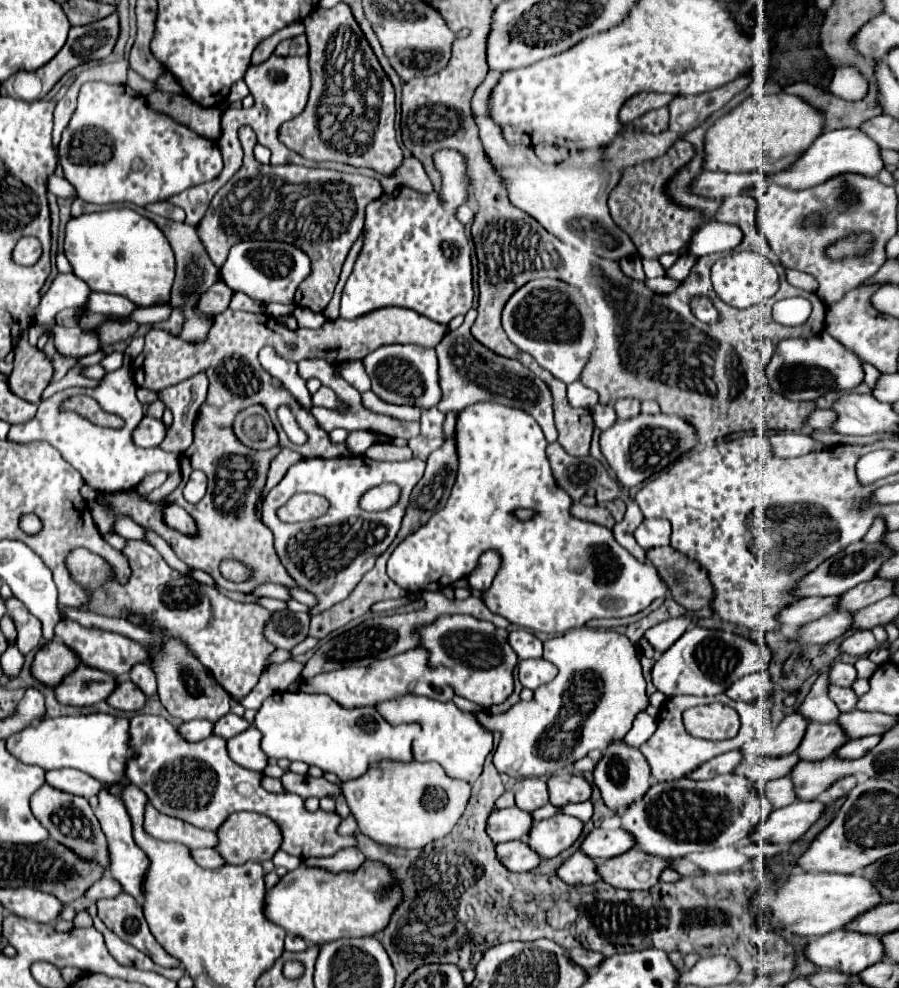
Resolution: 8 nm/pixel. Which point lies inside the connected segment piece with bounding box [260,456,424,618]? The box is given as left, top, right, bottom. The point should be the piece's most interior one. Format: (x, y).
(327, 557)

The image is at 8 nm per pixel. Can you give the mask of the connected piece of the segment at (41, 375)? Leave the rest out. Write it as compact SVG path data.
M20 334L14 342L14 368L8 376L10 392L22 400L40 402L42 390L48 386L52 376L52 364L48 358L28 344L28 334Z

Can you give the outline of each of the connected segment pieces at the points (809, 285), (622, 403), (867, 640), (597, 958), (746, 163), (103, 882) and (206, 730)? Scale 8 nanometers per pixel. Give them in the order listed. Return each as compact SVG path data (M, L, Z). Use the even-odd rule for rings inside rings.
M786 270L786 280L796 286L796 288L802 288L802 290L808 290L808 292L816 292L818 290L818 282L810 276L806 276L804 272L798 272L798 270Z
M634 398L618 400L614 404L614 410L618 414L618 420L626 420L626 418L632 418L632 416L638 416L640 414L640 402L634 400Z
M856 630L856 632L848 634L840 644L840 652L856 656L856 658L862 654L868 654L876 648L880 648L880 646L876 644L872 630Z
M572 948L570 950L570 958L582 966L586 972L590 972L592 968L596 968L602 962L602 954L600 952L592 952L592 950L584 950L584 948Z
M786 92L766 94L762 98L748 96L734 110L720 116L706 130L704 170L720 170L720 172L758 170L764 176L768 176L794 164L794 160L820 136L820 132L822 132L820 112L808 106L802 98L790 96ZM788 100L790 100L790 116L788 116Z
M104 876L98 882L94 882L88 890L86 890L86 898L88 900L100 900L100 898L114 898L116 894L120 894L122 888L118 882L114 882L114 878Z
M190 720L190 722L182 722L178 726L178 734L184 738L184 740L190 740L190 742L198 742L198 740L204 740L206 736L212 734L212 722L208 720Z

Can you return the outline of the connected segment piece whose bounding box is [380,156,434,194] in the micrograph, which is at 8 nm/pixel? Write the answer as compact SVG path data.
M414 156L404 158L404 166L398 170L398 176L394 176L394 178L380 176L380 178L382 178L380 180L380 186L382 186L382 192L384 194L392 194L392 190L398 188L398 186L408 186L408 188L418 190L422 194L434 192L432 182L428 180L422 164L418 160L414 160Z

